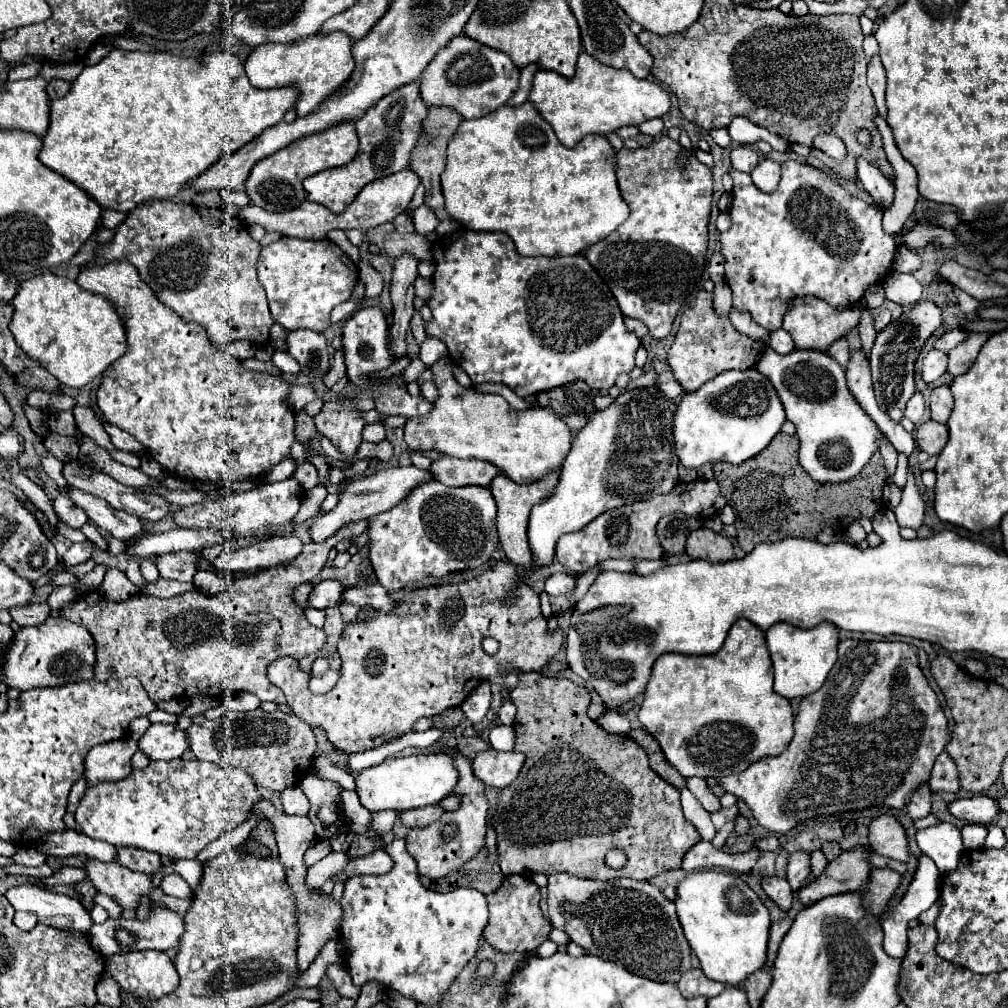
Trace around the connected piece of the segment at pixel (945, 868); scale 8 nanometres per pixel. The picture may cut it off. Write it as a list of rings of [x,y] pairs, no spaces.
[[[938,824],[916,832],[920,850],[934,860],[942,874],[956,868],[960,854],[964,852],[960,830],[954,824]]]

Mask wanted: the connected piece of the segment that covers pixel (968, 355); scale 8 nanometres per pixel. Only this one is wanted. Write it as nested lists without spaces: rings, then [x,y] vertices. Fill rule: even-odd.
[[[972,332],[968,334],[968,338],[964,338],[964,342],[960,342],[960,346],[952,348],[948,352],[948,376],[960,376],[968,370],[968,366],[974,364],[982,344],[988,340],[988,332]]]

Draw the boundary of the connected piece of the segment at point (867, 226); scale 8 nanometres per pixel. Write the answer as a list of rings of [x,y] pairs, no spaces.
[[[786,160],[782,164],[778,190],[772,194],[762,194],[754,186],[750,174],[730,168],[730,176],[734,180],[732,206],[728,212],[732,226],[720,234],[720,254],[726,260],[724,280],[732,288],[732,306],[738,312],[748,312],[752,320],[768,332],[782,326],[788,302],[794,298],[816,296],[830,306],[846,308],[856,304],[870,286],[880,280],[884,282],[886,274],[892,270],[898,244],[894,242],[894,236],[882,228],[884,210],[848,194],[826,170],[808,162]]]

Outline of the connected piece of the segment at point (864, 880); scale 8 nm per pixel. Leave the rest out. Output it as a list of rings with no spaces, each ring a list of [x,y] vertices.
[[[856,848],[842,852],[836,860],[828,862],[822,876],[798,890],[802,906],[810,906],[826,896],[862,890],[868,884],[872,870],[872,866],[868,864],[868,854],[872,854],[870,848]]]

